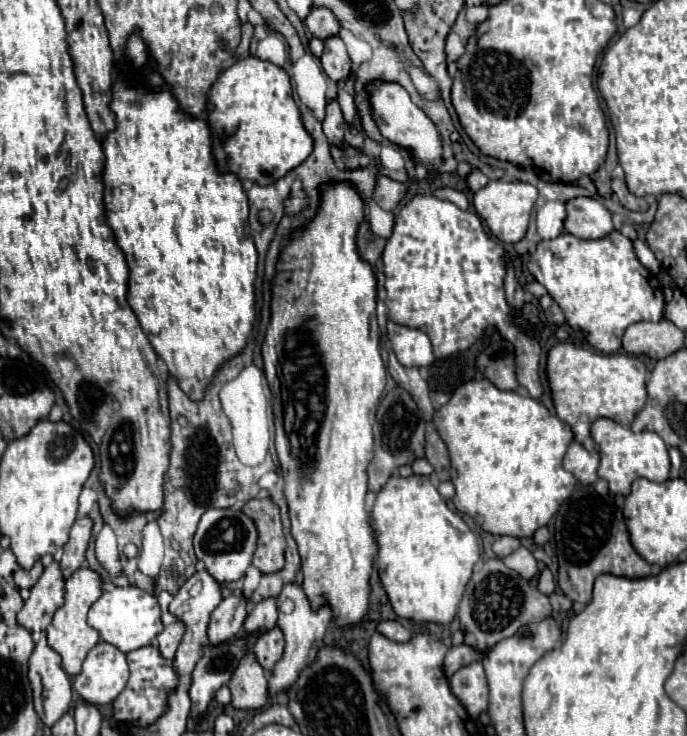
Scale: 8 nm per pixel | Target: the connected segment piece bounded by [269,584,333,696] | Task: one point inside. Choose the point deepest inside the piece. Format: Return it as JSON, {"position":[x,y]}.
{"position":[303,627]}

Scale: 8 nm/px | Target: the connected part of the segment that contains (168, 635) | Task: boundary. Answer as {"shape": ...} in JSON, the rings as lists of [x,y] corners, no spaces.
{"shape":[[[177,620],[175,624],[165,626],[165,630],[157,636],[159,650],[161,650],[161,654],[163,654],[165,658],[173,658],[173,656],[175,656],[175,650],[177,650],[177,646],[179,646],[183,634],[185,634],[185,624],[183,624],[181,620]]]}

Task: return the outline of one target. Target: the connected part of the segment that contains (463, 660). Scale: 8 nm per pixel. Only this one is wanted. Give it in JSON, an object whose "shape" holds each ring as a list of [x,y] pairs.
{"shape":[[[459,644],[459,646],[453,646],[447,656],[445,656],[445,664],[443,664],[443,670],[447,676],[451,676],[457,668],[473,662],[473,660],[483,660],[483,654],[479,650],[475,650],[473,646],[467,646],[467,644]]]}

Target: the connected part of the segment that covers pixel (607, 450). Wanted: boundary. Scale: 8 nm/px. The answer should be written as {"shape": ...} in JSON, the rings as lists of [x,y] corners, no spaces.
{"shape":[[[597,418],[591,426],[591,436],[599,444],[601,464],[599,464],[599,478],[609,482],[609,490],[613,494],[627,496],[631,492],[631,482],[635,478],[647,478],[651,482],[665,482],[669,478],[669,454],[665,442],[649,430],[633,432],[629,426],[617,424],[609,418]]]}

